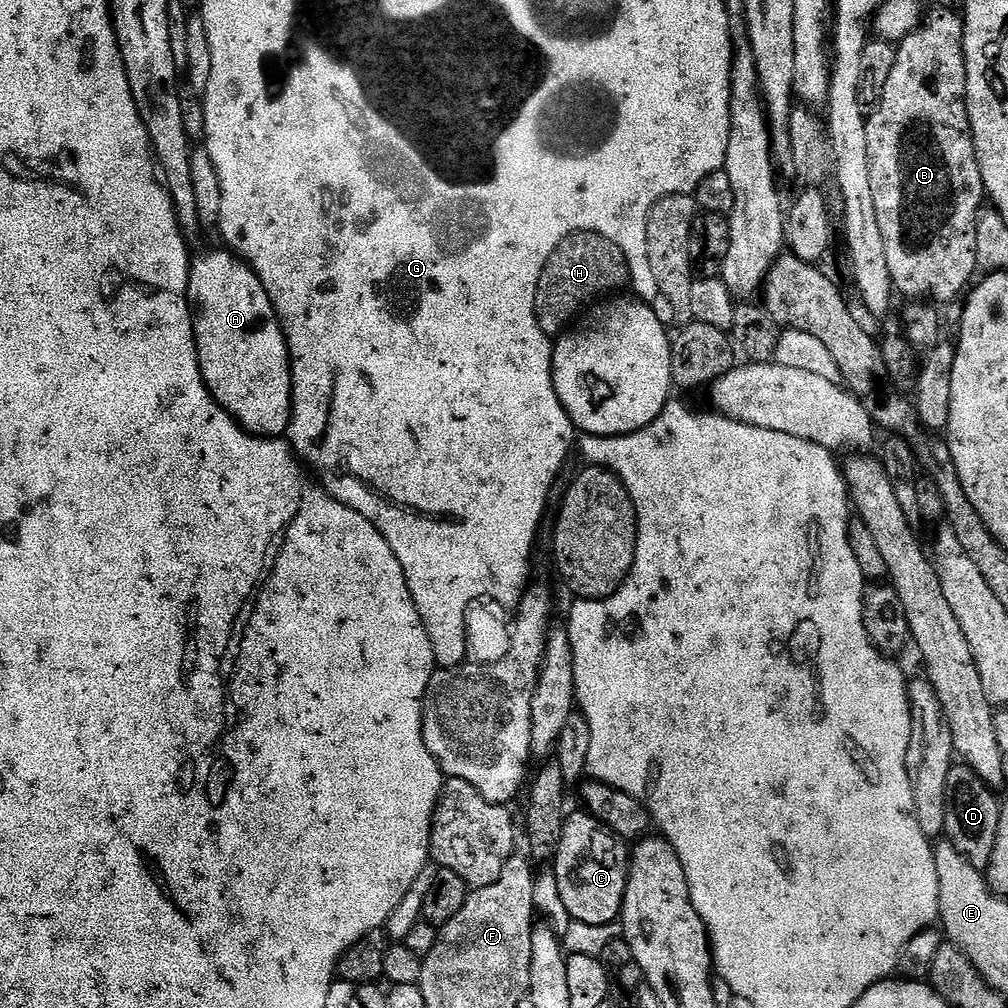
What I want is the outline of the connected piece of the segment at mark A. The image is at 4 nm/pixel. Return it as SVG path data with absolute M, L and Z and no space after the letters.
M223 251L204 252L201 256L193 255L190 260L192 273L188 276L188 298L194 313L192 329L196 332L196 353L204 384L245 432L280 438L287 433L292 421L292 362L288 344L258 274L235 252Z

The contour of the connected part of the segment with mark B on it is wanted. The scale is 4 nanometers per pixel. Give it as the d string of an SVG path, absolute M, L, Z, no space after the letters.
M937 7L936 12L932 12L923 17L922 23L919 28L908 33L903 40L899 41L896 50L896 61L894 62L894 67L890 70L890 75L886 78L886 88L883 90L883 96L880 99L878 107L867 117L867 130L866 130L866 152L867 161L869 163L869 175L870 175L870 190L873 191L873 199L875 210L877 211L878 226L879 230L882 232L882 238L886 242L886 264L890 266L890 278L892 279L892 287L897 293L900 292L904 296L929 296L932 300L952 300L955 296L963 297L965 295L966 289L973 283L972 275L977 275L978 265L976 262L976 252L977 252L977 214L980 211L984 202L984 184L981 182L980 167L977 162L976 148L973 146L972 138L972 128L969 126L969 114L968 114L968 103L965 98L966 92L966 58L964 57L964 17L959 11Z

